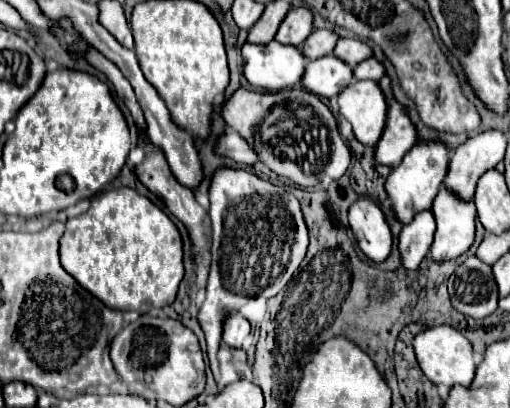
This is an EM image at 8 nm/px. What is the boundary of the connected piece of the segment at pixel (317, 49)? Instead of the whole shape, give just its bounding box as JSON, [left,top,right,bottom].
[299,30,337,60]

